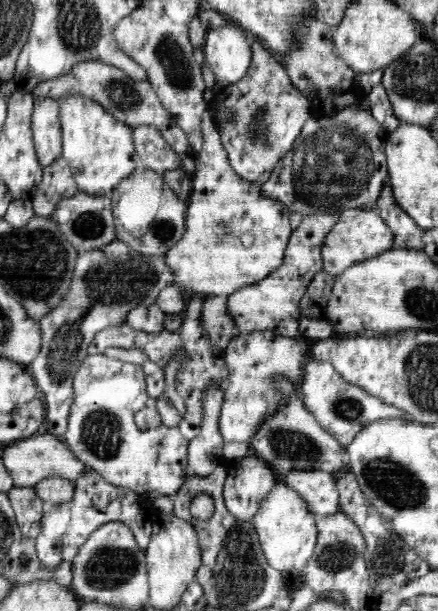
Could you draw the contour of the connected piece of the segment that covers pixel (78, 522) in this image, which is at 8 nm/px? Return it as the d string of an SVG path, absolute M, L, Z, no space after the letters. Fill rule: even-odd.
M93 469L87 470L74 480L73 498L43 513L40 534L35 540L37 555L50 568L72 561L81 546L85 545L89 534L103 524L116 521L125 524L135 536L137 545L146 551L153 534L153 514L145 496L107 482L102 474Z

